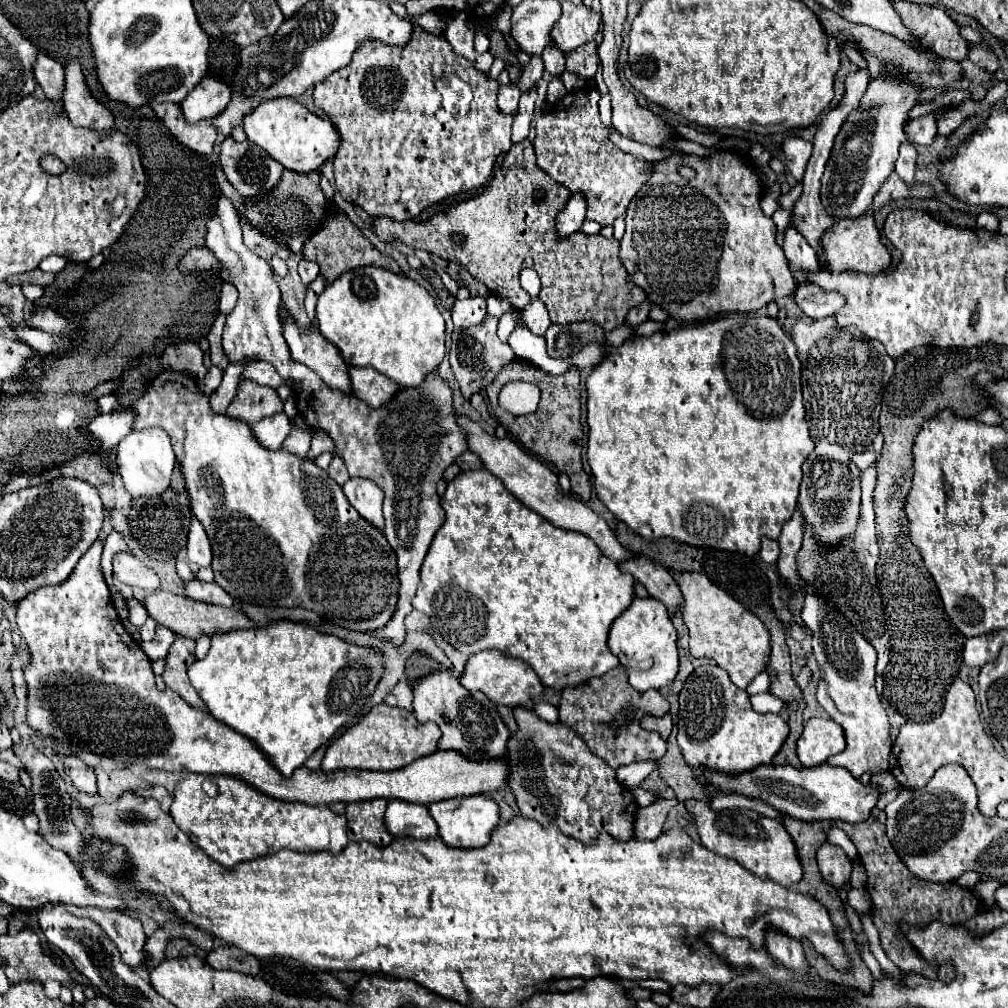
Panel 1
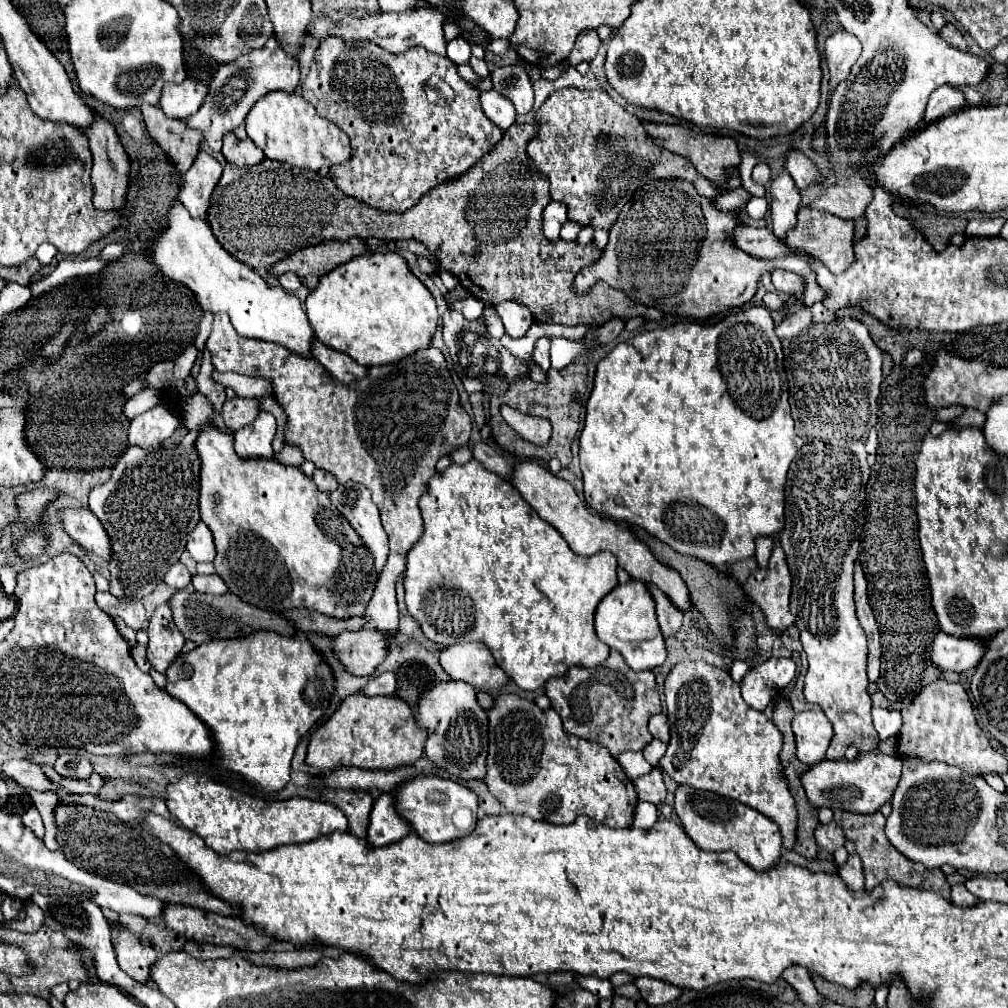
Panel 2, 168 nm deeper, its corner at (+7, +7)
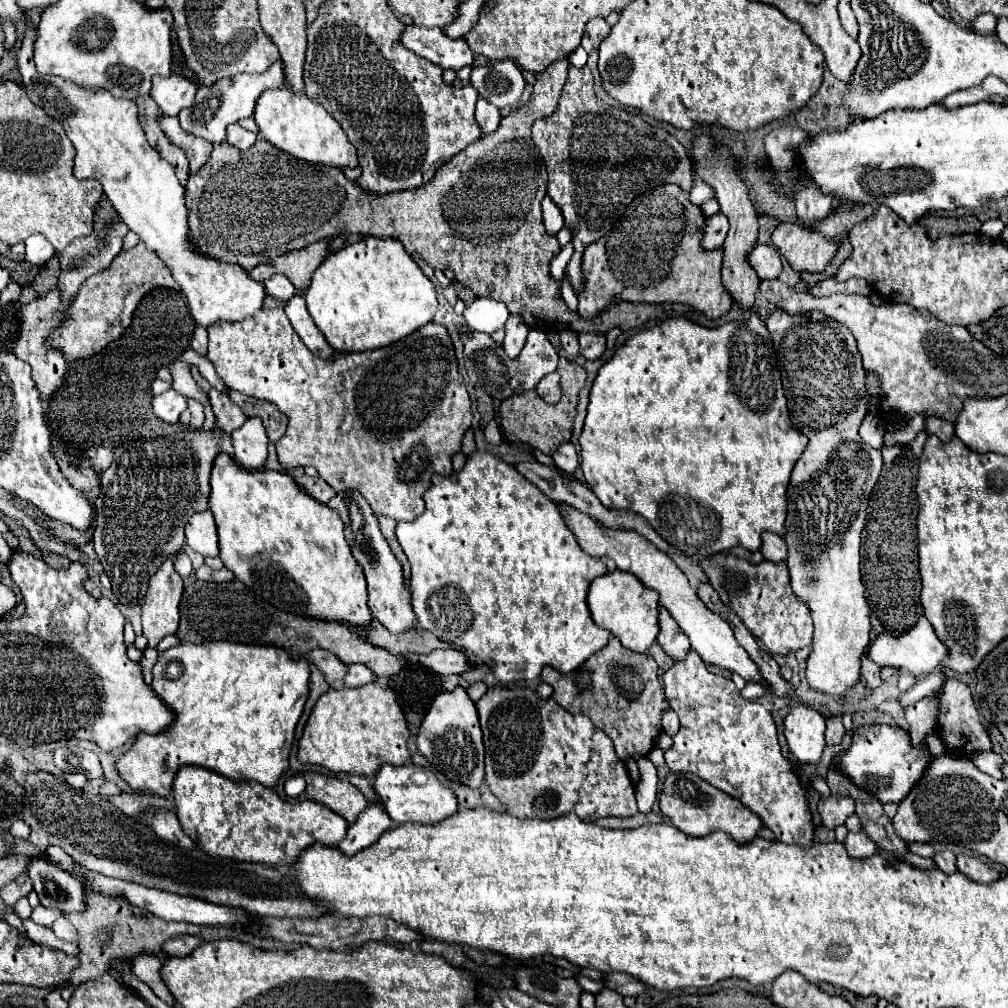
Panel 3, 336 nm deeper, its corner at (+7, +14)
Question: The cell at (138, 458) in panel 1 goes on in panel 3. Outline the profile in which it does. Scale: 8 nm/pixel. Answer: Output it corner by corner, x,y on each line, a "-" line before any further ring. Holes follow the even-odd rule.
170,388
168,392
152,398
152,408
154,408
154,414
160,416
160,420
168,424
176,424
180,414
186,410
186,398

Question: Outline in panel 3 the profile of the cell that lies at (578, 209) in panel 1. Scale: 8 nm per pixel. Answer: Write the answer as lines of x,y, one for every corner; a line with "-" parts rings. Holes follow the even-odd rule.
550,198
542,200
542,214
544,214
544,226
548,234
558,234
560,228
564,226
564,218
560,214
560,208

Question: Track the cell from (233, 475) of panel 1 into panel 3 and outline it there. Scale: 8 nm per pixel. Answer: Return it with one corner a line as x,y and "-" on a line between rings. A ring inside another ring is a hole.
220,452
214,460
210,488
208,504
220,536
220,560
238,580
278,610
330,622
352,622
356,626
370,624
372,616
366,600
366,578
362,576
362,566
354,560
350,546
346,544
338,512
318,500
312,500
290,474
276,470
250,472
226,452

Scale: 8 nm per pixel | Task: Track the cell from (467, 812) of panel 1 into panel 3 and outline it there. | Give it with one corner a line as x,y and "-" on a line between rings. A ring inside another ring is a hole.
384,764
374,778
374,790
380,796
384,810
396,824
406,824
406,822
438,824
458,812
458,798
454,796
454,790
444,786
432,770
420,768
416,764
404,764
404,766

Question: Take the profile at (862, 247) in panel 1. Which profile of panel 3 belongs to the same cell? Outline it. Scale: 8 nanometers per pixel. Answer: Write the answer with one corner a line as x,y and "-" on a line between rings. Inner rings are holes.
792,222
774,230
772,244
798,272
822,272
838,250
838,242
822,236
820,230

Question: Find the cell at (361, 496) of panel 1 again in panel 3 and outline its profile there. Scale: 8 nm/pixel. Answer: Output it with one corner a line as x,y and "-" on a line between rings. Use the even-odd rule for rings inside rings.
354,490
338,492
334,498
330,498
328,506
338,510
340,518
344,522
346,542
350,544
350,550
352,550
354,558
364,568
364,576
366,576
366,582
368,582
368,606
370,606
372,616
382,626
386,626
390,632
404,632
404,630
414,628
416,616
414,616
412,606
410,606
410,590
404,584
402,566
396,560
396,556
392,554
384,534
380,532
378,518
374,516
372,508
366,504
366,500
362,500
362,494
354,492

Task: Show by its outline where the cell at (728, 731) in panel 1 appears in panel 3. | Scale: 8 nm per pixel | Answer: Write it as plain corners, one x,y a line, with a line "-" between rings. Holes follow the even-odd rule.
692,650
666,670
664,694
680,718
674,744
664,752
666,766
674,772
694,772
714,788
738,798
762,818
778,842
810,846
814,832
806,792
782,754
772,714
762,704
744,700
730,678
712,674

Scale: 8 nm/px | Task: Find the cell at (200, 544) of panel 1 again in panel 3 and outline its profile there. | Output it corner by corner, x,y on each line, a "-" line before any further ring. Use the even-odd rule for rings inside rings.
210,510
194,514
186,524
186,544
202,556
218,556
218,534

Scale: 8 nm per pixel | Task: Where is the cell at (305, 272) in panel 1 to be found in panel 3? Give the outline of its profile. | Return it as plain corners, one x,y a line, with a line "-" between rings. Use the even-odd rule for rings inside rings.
274,274
272,278
264,280
264,286
266,286
266,294
276,300
290,300
290,296
296,294
296,288
294,284
290,284
290,278
282,274

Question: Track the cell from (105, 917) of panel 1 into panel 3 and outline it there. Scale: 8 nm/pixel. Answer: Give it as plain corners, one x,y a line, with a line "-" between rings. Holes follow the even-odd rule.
148,952
138,954
138,956
134,956
134,958
130,960
130,966
132,966
132,972
134,972
144,984
148,984
148,986
156,992
158,998
162,998
166,1004
174,1006
174,998
172,998
172,994
168,992
168,988
166,988
164,980
160,978
160,974
158,974
158,970
160,970
160,966
162,966
162,962
160,962
158,956
148,954

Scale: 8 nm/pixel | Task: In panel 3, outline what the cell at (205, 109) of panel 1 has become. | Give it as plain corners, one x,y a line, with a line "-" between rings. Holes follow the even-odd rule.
172,74
168,78
154,78
150,96
166,116
178,116
178,112
186,106
194,104
198,86
186,76

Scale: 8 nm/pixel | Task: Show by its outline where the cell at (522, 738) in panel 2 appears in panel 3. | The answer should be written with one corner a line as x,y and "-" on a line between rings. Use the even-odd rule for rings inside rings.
500,686
490,688
476,702
476,708
478,708
478,716
480,716
480,726
482,726
482,732
484,732
484,746
486,746
486,784
490,786
490,792
502,802
502,806
508,814
512,814
516,818
528,816
528,818
552,820
552,818
558,818
558,816
568,814
570,810
574,810
584,822
596,822
598,818
604,818
604,816
634,816
638,812
636,798
634,798
634,784
628,776
628,770
626,770
624,762
616,756
612,740
602,730
598,730
592,724
592,720
588,720
586,716
570,714
564,708
558,708
558,704
552,698
548,698
548,700
538,698
538,694
530,688
500,688

